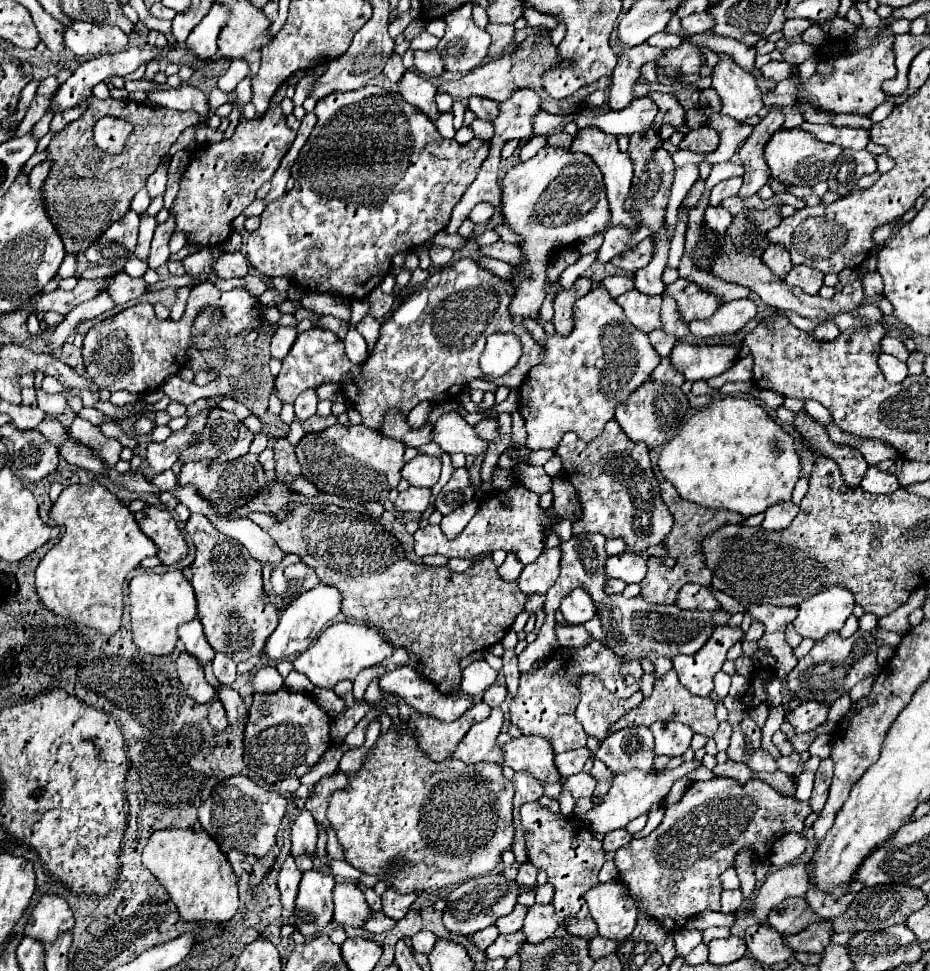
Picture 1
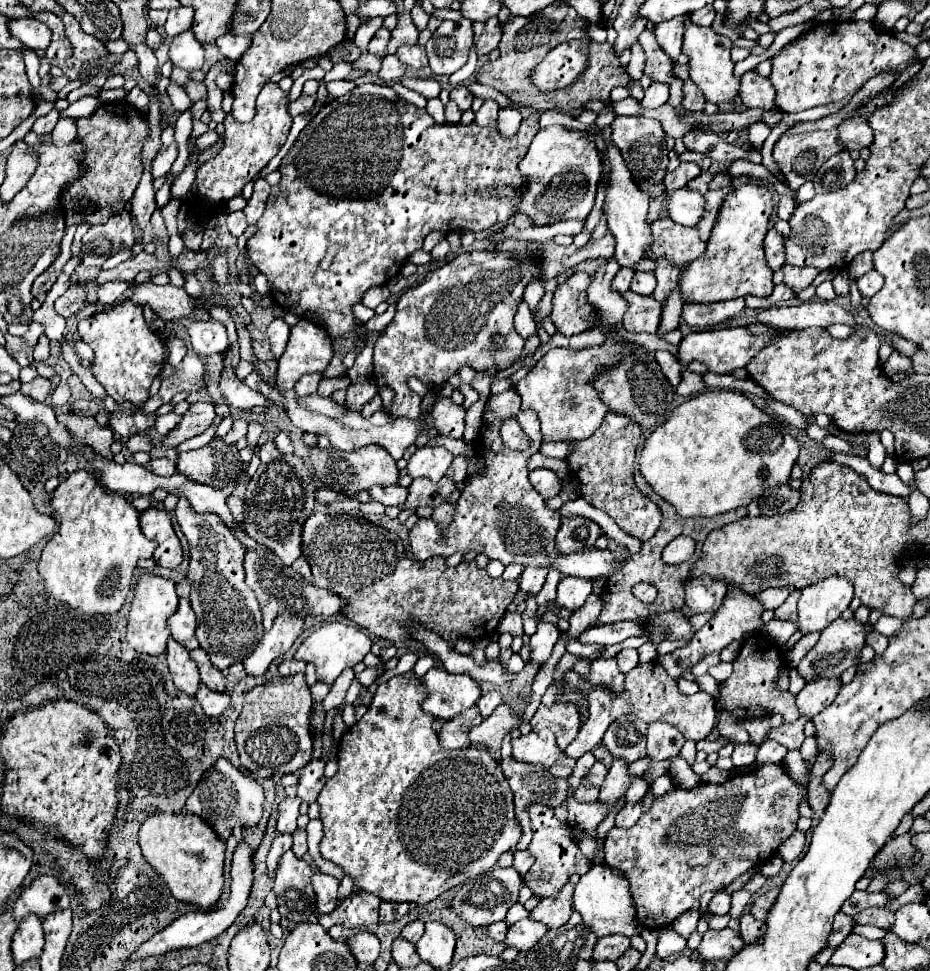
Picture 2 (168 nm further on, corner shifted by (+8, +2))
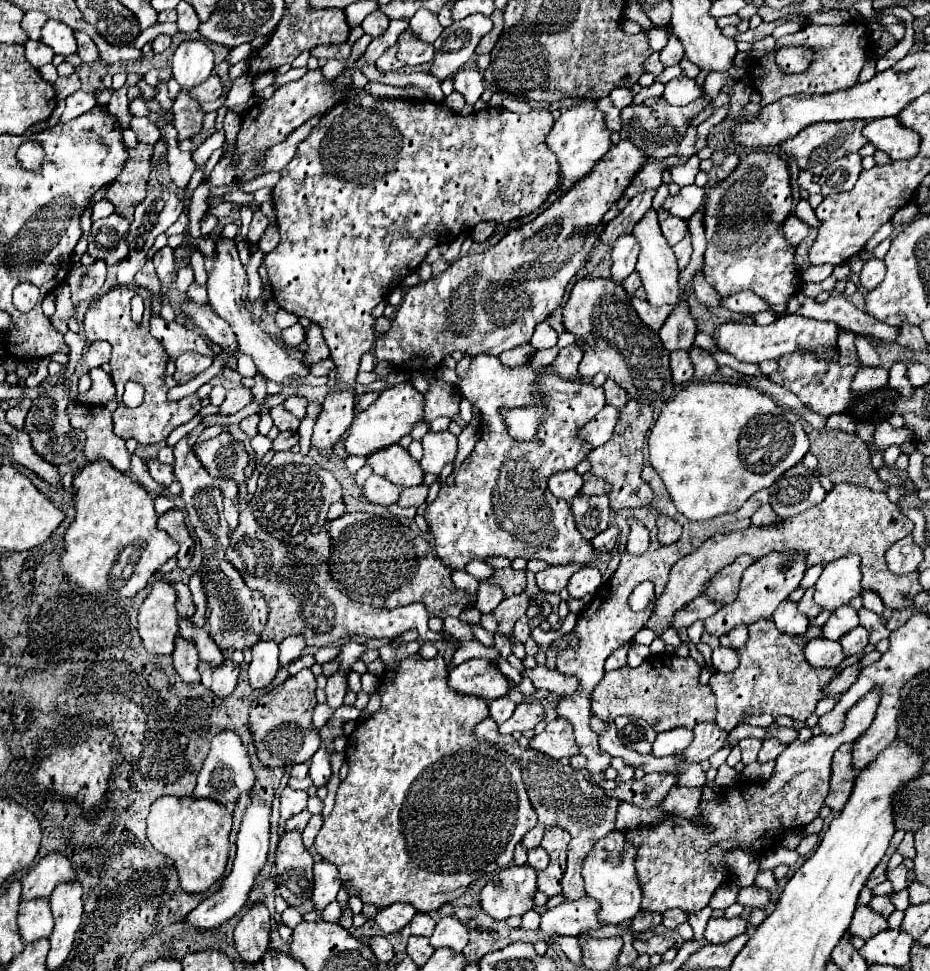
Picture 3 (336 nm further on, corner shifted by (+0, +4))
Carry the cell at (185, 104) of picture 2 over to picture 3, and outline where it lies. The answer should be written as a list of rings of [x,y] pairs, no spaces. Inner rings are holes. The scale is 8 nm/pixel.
[[[248,75],[240,76],[233,81],[232,89],[227,95],[224,106],[232,108],[237,104],[245,103],[253,93],[252,78]]]

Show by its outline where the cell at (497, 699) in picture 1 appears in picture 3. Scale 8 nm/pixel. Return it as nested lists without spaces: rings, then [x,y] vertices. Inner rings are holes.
[[[500,697],[496,701],[490,701],[490,717],[500,725],[512,717],[516,709],[516,703],[510,697]]]

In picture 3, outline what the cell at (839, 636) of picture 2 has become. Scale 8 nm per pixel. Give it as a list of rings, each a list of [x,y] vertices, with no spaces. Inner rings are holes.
[[[858,625],[840,639],[840,645],[844,647],[846,657],[860,657],[864,653],[864,647],[868,645],[868,631],[862,625]]]

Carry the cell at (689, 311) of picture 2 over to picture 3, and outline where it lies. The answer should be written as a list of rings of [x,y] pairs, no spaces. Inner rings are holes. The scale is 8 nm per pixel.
[[[702,271],[696,273],[696,277],[692,279],[692,291],[694,291],[694,295],[700,299],[700,303],[704,303],[706,307],[708,307],[708,305],[720,305],[720,295],[712,289],[712,285],[706,283]]]

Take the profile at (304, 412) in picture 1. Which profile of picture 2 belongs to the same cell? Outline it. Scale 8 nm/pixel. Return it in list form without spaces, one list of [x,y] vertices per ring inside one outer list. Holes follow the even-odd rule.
[[[308,373],[308,375],[304,375],[304,377],[294,385],[296,395],[304,397],[304,395],[312,395],[312,393],[316,393],[320,379],[322,379],[320,373]]]

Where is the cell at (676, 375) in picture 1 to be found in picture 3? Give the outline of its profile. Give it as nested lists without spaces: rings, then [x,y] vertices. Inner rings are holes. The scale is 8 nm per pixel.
[[[672,351],[670,353],[670,369],[672,369],[674,383],[688,383],[694,375],[694,367],[688,357],[688,351]]]

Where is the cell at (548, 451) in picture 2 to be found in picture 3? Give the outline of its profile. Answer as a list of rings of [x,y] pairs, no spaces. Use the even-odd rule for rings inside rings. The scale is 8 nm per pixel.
[[[606,405],[582,431],[580,431],[580,437],[588,443],[592,443],[594,447],[600,447],[604,445],[612,433],[614,433],[614,425],[618,423],[618,417],[620,417],[620,411],[612,405]]]

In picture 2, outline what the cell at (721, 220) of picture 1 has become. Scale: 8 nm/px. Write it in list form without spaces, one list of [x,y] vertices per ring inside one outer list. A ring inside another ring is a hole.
[[[678,189],[668,203],[670,219],[684,227],[696,227],[704,215],[704,197],[690,189]]]

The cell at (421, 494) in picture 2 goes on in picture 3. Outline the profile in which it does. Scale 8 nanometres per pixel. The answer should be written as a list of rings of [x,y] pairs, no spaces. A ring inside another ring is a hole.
[[[428,485],[404,489],[402,495],[400,495],[398,505],[400,505],[400,507],[420,507],[420,505],[426,501],[426,495],[428,495]]]

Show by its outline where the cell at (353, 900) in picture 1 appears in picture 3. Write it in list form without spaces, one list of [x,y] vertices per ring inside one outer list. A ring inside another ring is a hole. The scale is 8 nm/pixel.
[[[328,861],[314,863],[314,889],[312,889],[312,903],[316,909],[324,909],[328,903],[336,901],[338,889],[342,881],[338,877],[338,869]]]

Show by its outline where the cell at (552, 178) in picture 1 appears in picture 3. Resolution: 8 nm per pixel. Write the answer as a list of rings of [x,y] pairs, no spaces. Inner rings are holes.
[[[576,99],[574,105],[568,107],[554,123],[552,131],[548,133],[546,145],[556,153],[560,161],[560,189],[570,187],[572,183],[588,175],[590,169],[600,161],[600,157],[612,147],[610,131],[604,123],[604,113],[592,99]]]

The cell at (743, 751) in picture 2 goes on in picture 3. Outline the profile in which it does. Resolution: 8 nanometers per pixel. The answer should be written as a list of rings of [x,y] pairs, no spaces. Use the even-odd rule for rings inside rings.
[[[742,739],[738,743],[740,751],[742,751],[742,763],[748,765],[748,763],[754,763],[758,759],[758,751],[762,747],[762,741],[760,739]]]

